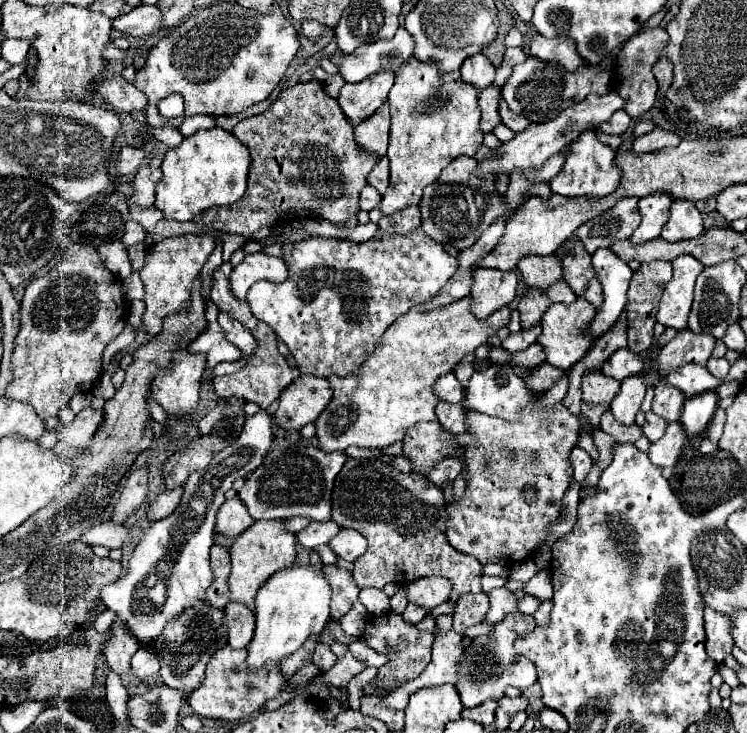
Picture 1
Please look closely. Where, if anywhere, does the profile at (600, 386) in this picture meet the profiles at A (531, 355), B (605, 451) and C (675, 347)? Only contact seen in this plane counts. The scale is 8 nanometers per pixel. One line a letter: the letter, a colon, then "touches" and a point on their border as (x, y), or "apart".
A: apart
B: apart
C: apart

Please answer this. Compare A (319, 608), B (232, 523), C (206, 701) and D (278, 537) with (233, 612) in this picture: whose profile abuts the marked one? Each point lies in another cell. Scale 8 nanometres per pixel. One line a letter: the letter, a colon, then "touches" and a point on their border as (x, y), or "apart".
A: touches (254, 630)
B: apart
C: touches (236, 648)
D: touches (243, 604)

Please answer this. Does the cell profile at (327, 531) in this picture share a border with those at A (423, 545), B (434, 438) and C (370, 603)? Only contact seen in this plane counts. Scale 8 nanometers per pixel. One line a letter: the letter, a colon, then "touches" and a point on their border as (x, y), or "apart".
A: touches (337, 523)
B: apart
C: apart

